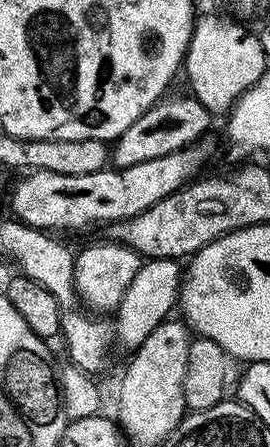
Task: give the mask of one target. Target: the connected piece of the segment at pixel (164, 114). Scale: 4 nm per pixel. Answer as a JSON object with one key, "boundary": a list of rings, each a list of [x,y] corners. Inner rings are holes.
{"boundary":[[[186,96],[175,97],[172,101],[160,100],[158,105],[145,111],[137,123],[132,123],[113,142],[109,157],[114,168],[124,169],[133,167],[133,163],[149,163],[149,159],[161,159],[161,155],[173,155],[173,151],[181,151],[188,145],[196,144],[200,140],[199,136],[210,127],[213,114],[195,96]]]}

